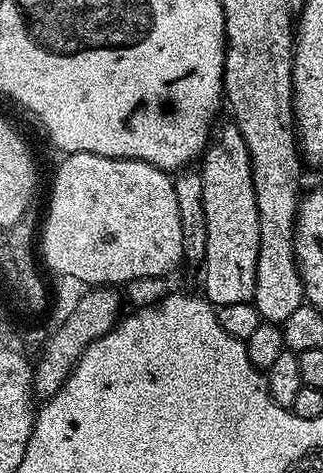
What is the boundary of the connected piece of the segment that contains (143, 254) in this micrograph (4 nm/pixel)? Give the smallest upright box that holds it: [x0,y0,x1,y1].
[41,152,184,286]

